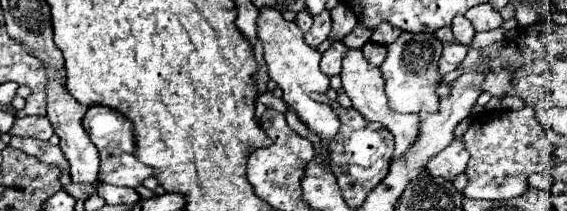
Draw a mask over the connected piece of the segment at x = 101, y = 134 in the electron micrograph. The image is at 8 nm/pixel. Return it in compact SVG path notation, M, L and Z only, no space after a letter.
M91 106L83 118L83 128L89 134L91 142L97 146L99 150L99 182L105 184L113 184L113 186L129 186L129 188L137 188L141 186L141 182L149 176L153 176L153 170L145 164L141 164L135 156L133 156L133 148L135 148L135 140L133 140L133 124L121 116L121 112L115 112L111 108L105 106Z

